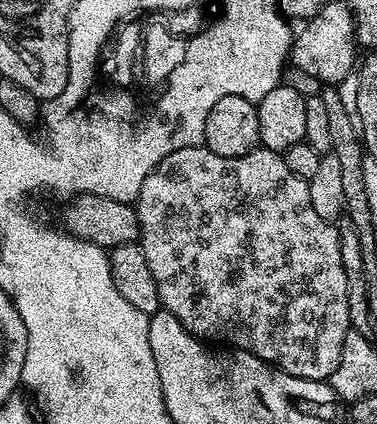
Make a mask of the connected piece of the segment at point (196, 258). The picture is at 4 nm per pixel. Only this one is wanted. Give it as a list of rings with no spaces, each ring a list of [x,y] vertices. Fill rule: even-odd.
[[[205,146],[184,147],[176,152],[168,152],[166,158],[161,160],[148,176],[144,176],[143,185],[137,194],[137,211],[139,214],[137,243],[145,254],[145,262],[149,262],[149,274],[153,274],[153,282],[157,282],[160,305],[169,310],[169,314],[176,316],[187,332],[198,336],[204,342],[224,340],[227,343],[224,345],[251,352],[257,358],[297,378],[326,381],[333,374],[333,370],[337,370],[337,362],[341,358],[341,342],[345,342],[345,334],[352,331],[347,279],[341,266],[339,229],[332,221],[321,218],[317,210],[313,210],[313,202],[309,202],[307,181],[297,178],[297,174],[293,174],[293,170],[285,166],[280,153],[271,152],[262,146],[237,158],[218,156]]]

